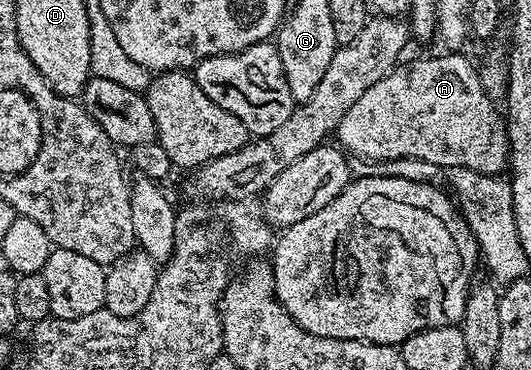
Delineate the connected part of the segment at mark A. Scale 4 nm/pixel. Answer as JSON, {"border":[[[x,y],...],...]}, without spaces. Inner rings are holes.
{"border":[[[460,52],[446,53],[401,63],[366,90],[339,123],[336,131],[339,145],[353,157],[356,155],[373,162],[408,157],[434,163],[441,170],[466,166],[482,174],[501,175],[509,167],[511,157],[507,123],[501,111],[499,114],[496,110],[497,103],[482,90],[477,65],[458,54]]]}

